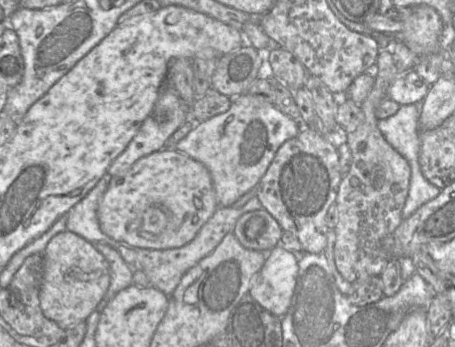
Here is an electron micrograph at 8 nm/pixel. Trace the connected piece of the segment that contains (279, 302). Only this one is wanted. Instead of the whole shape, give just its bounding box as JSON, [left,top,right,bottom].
[248,245,298,317]

